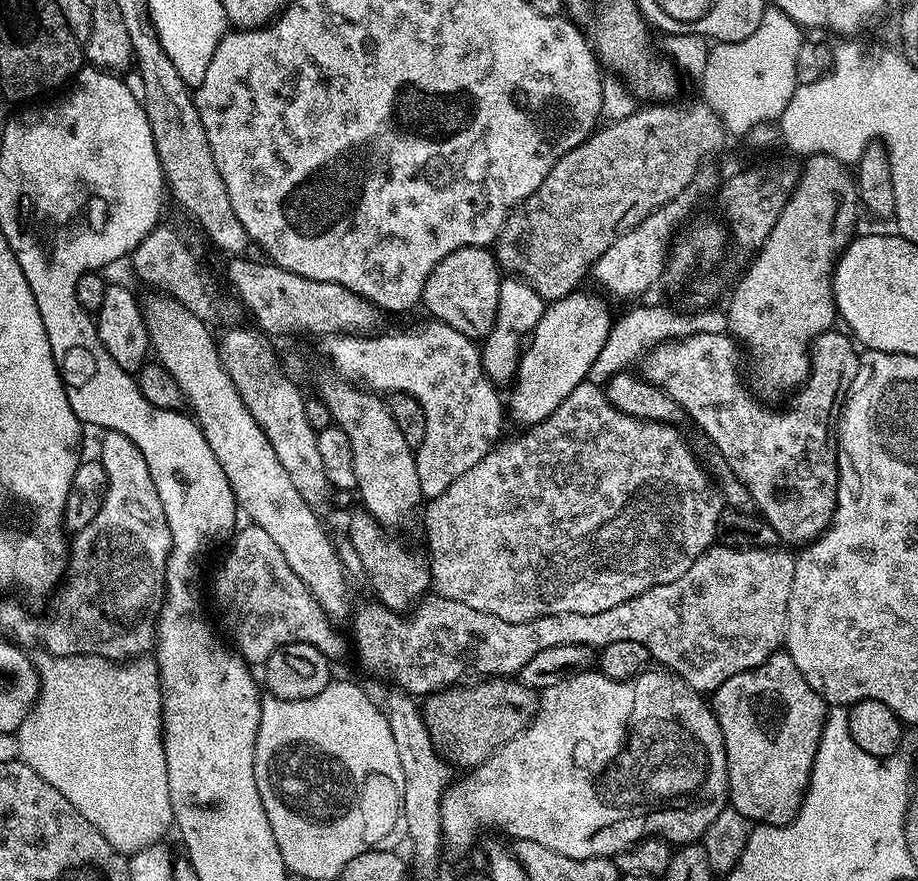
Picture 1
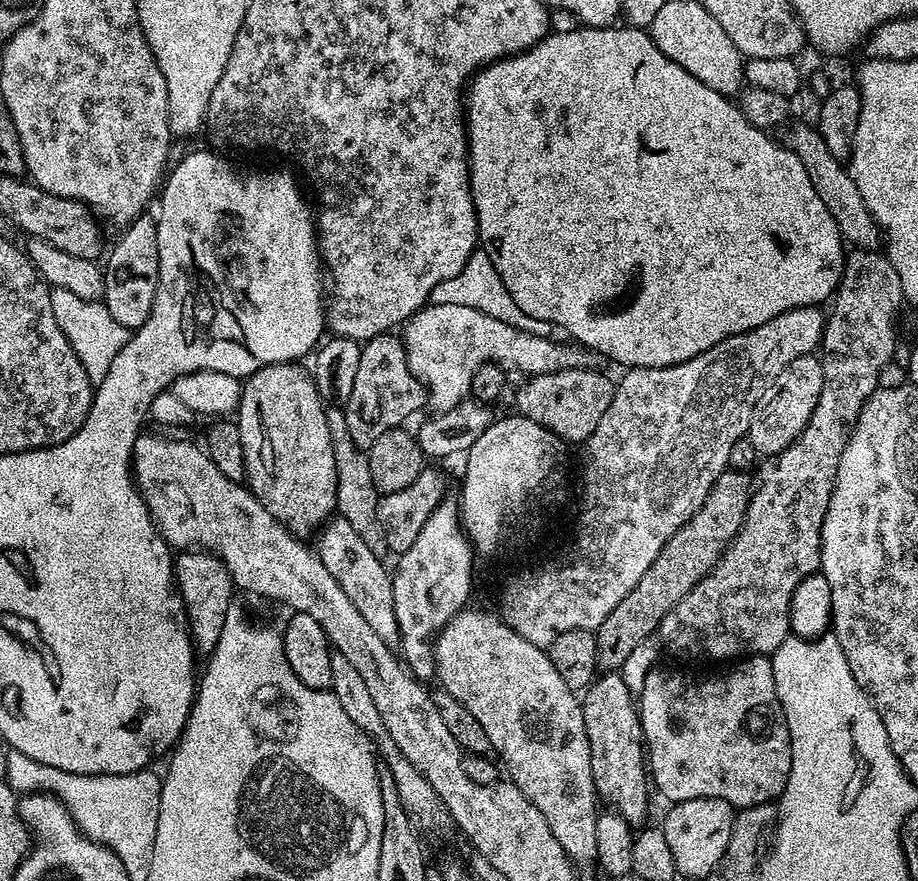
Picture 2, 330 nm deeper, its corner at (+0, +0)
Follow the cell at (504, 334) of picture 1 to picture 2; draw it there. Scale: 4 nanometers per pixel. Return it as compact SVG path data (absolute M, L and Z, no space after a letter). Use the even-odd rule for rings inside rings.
M578 26L573 32L552 32L525 52L481 68L467 85L468 177L476 211L476 235L479 247L494 262L498 278L510 290L510 298L530 318L542 318L542 322L550 322L557 329L565 328L575 343L597 357L617 360L625 369L665 368L690 362L690 358L710 350L718 342L754 330L778 314L795 308L815 308L823 305L823 300L831 301L844 272L846 241L822 198L814 194L814 186L810 186L806 166L802 166L798 154L791 147L783 148L778 141L771 140L765 129L755 128L742 114L739 103L671 61L645 29L620 27ZM635 276L640 289L621 312L596 312L603 304L614 303Z

